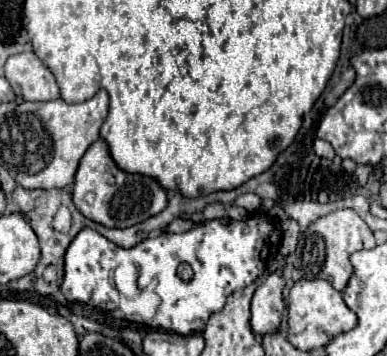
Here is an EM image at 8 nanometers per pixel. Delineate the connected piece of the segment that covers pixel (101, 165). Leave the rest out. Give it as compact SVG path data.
M98 139L86 149L84 157L80 159L72 187L72 201L86 219L104 227L126 229L146 221L152 215L158 215L166 207L166 191L150 177L130 175L118 169L108 153L106 143Z

